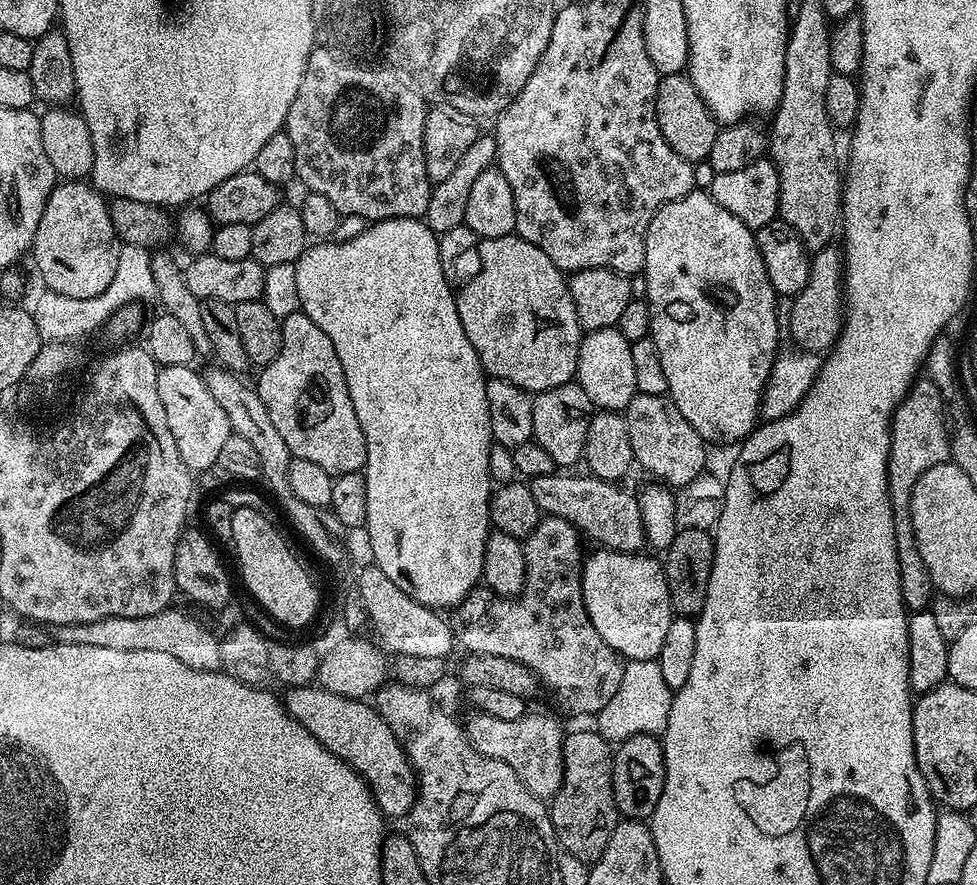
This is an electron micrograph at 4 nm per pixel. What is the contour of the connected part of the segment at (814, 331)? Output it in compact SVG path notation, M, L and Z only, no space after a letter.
M832 242L825 243L811 257L808 266L808 281L802 290L791 297L792 309L788 312L786 332L792 335L791 342L797 349L827 349L835 341L842 327L842 252Z

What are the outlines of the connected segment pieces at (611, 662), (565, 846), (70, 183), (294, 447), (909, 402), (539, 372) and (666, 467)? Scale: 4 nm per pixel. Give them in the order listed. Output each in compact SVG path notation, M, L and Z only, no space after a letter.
M544 516L522 544L526 578L520 595L505 598L487 590L473 591L455 613L454 636L469 653L500 655L528 665L543 683L572 692L574 711L597 714L617 693L625 661L594 630L588 617L580 590L579 539L570 522Z
M596 730L572 732L563 737L562 758L564 777L560 789L551 797L552 825L557 845L567 855L578 858L586 865L595 864L610 842L618 823L614 786L612 785L612 758L614 748Z
M68 178L56 184L44 203L30 249L30 257L44 279L45 289L70 298L90 298L110 285L122 245L108 213L109 201L86 181Z
M297 310L283 317L282 346L271 362L263 365L258 383L258 391L266 410L270 414L270 422L274 422L278 434L282 434L282 442L286 442L288 451L293 457L306 462L314 462L322 466L332 477L344 472L360 472L366 458L366 442L358 422L358 414L354 414L354 406L350 402L350 394L346 386L346 378L342 374L342 362L338 362L338 354L334 350L334 342L326 338L326 334L303 310Z
M917 378L912 381L903 400L896 404L890 427L888 497L892 503L900 589L905 608L915 612L925 611L931 605L928 603L932 600L934 589L926 570L926 562L922 562L922 554L918 554L918 542L914 538L912 488L916 485L916 479L930 466L949 459L950 432L947 427L944 429L944 416L946 420L946 405L940 397L938 386L933 380Z
M515 234L481 239L480 258L478 274L469 284L459 289L456 305L458 318L462 318L462 330L466 330L466 338L470 338L470 346L474 346L485 373L497 380L510 382L529 394L573 383L582 329L574 298L570 298L565 273L554 266L554 262L550 262L550 258L546 258L546 254L538 250L538 246Z
M637 394L623 413L626 430L630 434L632 459L649 472L649 477L672 490L679 490L705 471L704 448L706 441L682 418L682 414L672 405L667 395Z

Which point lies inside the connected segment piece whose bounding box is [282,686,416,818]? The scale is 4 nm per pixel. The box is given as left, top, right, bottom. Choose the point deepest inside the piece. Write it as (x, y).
(352, 729)

